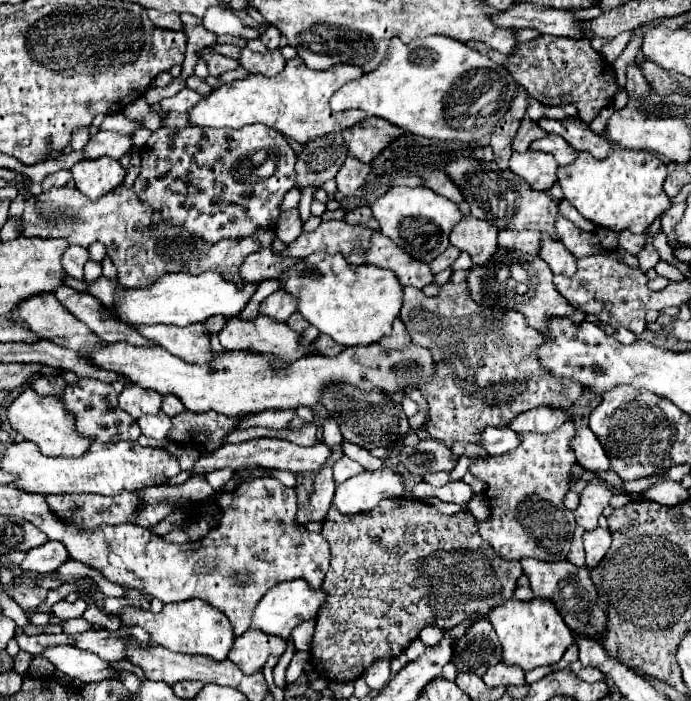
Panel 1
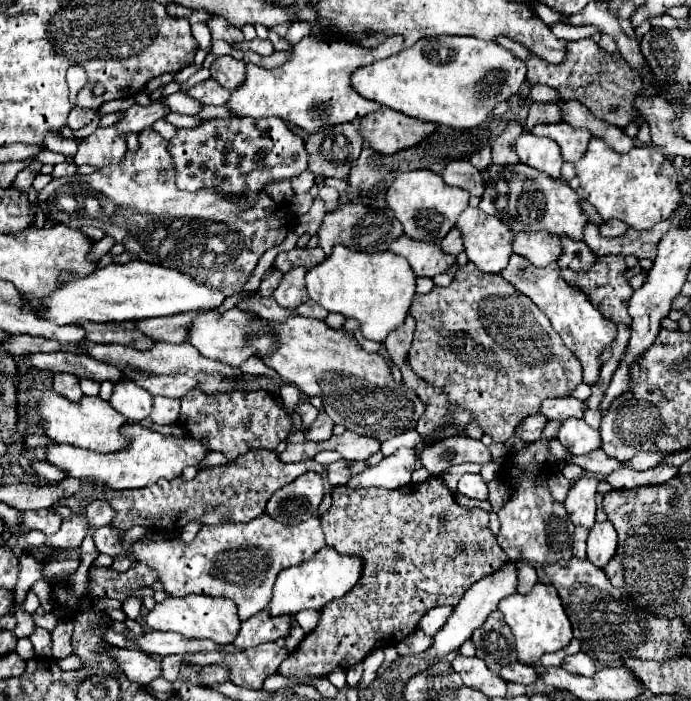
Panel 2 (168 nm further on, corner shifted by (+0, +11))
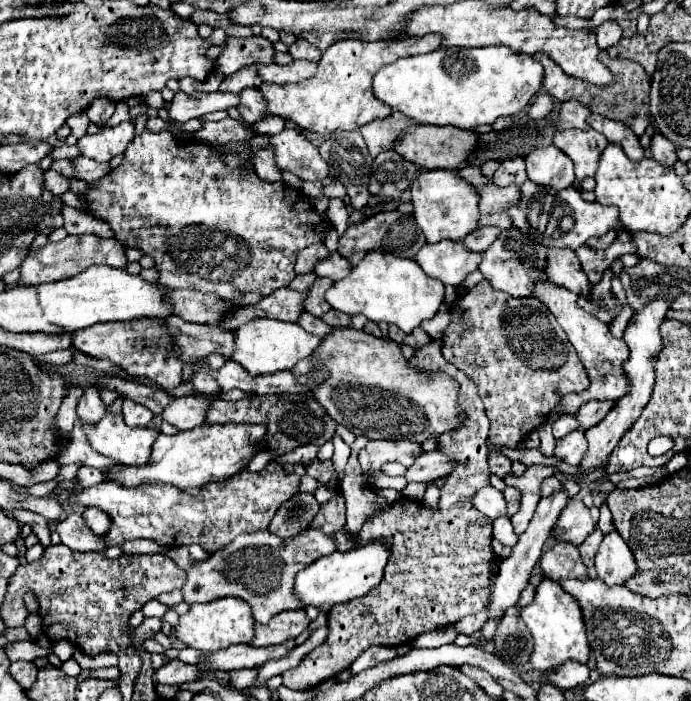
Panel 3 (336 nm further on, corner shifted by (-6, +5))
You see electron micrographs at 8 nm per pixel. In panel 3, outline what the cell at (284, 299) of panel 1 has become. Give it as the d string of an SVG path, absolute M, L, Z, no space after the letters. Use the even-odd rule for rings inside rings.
M318 279L312 287L312 291L308 291L308 299L306 299L306 311L316 315L316 317L322 317L324 313L328 313L332 307L328 305L328 301L324 299L324 293L328 291L328 287L332 285L334 281L332 279Z

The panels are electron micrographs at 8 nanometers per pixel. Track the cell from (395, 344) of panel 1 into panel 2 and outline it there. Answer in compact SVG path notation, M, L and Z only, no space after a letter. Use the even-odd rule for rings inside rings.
M406 317L404 325L398 327L390 337L386 337L384 341L384 347L392 359L392 363L402 369L404 363L406 363L406 355L412 347L412 333L414 333L414 317Z

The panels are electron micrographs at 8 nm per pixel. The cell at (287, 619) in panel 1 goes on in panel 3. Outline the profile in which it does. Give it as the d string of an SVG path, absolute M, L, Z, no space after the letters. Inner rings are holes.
M370 541L366 545L360 545L350 551L334 551L328 557L320 557L310 567L298 573L296 577L296 597L302 599L306 605L314 605L320 611L328 613L332 605L346 603L350 599L366 595L370 589L374 589L384 575L384 567L390 557L390 545L384 541Z

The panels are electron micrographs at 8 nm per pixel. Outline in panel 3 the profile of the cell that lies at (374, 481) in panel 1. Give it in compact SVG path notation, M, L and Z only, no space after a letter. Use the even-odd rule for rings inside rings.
M430 451L420 455L420 459L416 459L416 463L408 469L406 479L408 481L436 481L436 479L444 479L448 477L452 471L456 469L456 461L440 451Z

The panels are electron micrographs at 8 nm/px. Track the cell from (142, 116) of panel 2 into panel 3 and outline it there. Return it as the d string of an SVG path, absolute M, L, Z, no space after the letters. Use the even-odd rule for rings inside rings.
M178 91L172 99L170 119L176 123L186 123L194 117L202 117L212 111L228 111L230 107L238 107L240 95L214 91L214 93L182 93Z

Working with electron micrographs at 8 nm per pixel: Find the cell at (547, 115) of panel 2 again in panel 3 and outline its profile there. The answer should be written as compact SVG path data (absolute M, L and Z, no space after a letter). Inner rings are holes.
M566 101L562 105L562 111L560 111L560 119L558 119L558 129L582 129L582 131L588 131L590 125L586 123L586 119L590 117L590 109L578 101Z

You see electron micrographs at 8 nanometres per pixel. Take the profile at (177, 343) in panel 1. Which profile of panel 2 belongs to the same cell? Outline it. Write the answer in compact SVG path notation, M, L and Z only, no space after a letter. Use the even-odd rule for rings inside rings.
M212 309L210 313L200 313L188 325L188 343L194 345L208 359L240 367L240 363L246 361L250 355L258 355L262 353L262 349L274 349L274 341L266 337L266 333L270 331L270 325L266 325L266 321L258 321L258 337L254 337L254 341L246 341L246 337L242 337L242 329L246 329L246 321L250 321L250 317L256 315L240 309L228 309L224 313Z

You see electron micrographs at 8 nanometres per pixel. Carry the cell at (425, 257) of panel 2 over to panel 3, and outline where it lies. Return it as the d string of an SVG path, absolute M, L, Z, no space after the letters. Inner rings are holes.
M444 239L434 245L426 243L414 259L426 275L432 275L446 285L460 287L464 279L478 269L482 255L468 251L462 241Z

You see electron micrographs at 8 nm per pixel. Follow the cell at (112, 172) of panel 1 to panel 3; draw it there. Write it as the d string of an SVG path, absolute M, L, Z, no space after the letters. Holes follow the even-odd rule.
M122 121L116 127L104 127L100 133L84 135L78 141L78 147L82 149L84 157L90 157L102 163L124 153L132 139L134 139L134 123Z

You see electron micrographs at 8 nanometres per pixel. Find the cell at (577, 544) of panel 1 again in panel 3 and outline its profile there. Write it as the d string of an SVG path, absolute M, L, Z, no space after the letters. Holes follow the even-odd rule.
M596 527L596 529L584 539L584 543L578 547L578 549L580 549L580 555L582 555L582 561L586 563L586 567L588 567L590 571L594 571L594 555L596 555L596 551L598 551L598 547L600 547L602 537L604 537L604 533Z

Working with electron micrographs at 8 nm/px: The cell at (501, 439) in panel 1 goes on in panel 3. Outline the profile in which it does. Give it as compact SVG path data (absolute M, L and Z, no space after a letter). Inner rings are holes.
M562 415L562 417L554 423L554 427L552 427L554 439L562 439L564 435L568 435L568 433L574 431L574 429L582 429L580 423L578 423L572 415Z

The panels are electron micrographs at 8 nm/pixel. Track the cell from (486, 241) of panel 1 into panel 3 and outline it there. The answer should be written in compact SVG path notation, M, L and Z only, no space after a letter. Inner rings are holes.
M512 227L508 231L502 231L502 235L492 243L492 247L482 253L480 273L484 275L484 279L490 281L492 289L496 291L504 291L512 297L532 297L536 291L536 281L544 279L546 255L548 249L544 245L534 243L528 235Z

